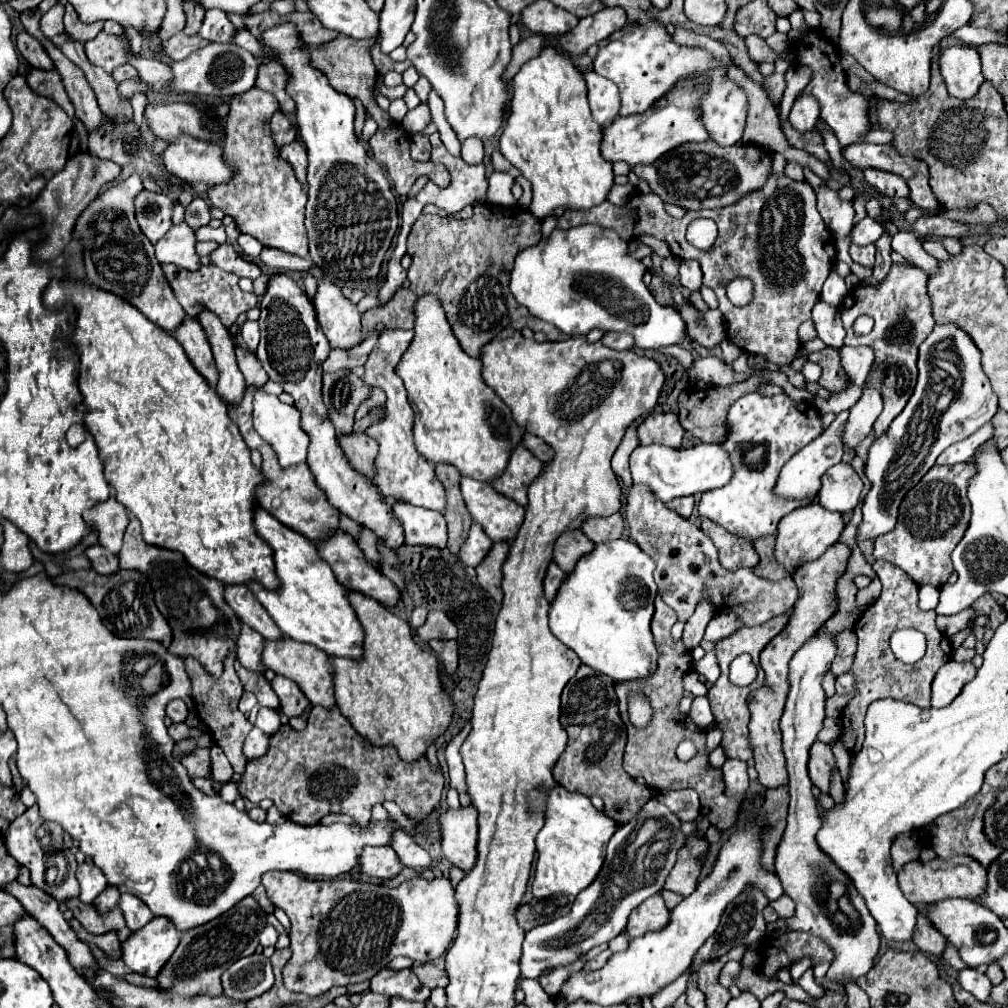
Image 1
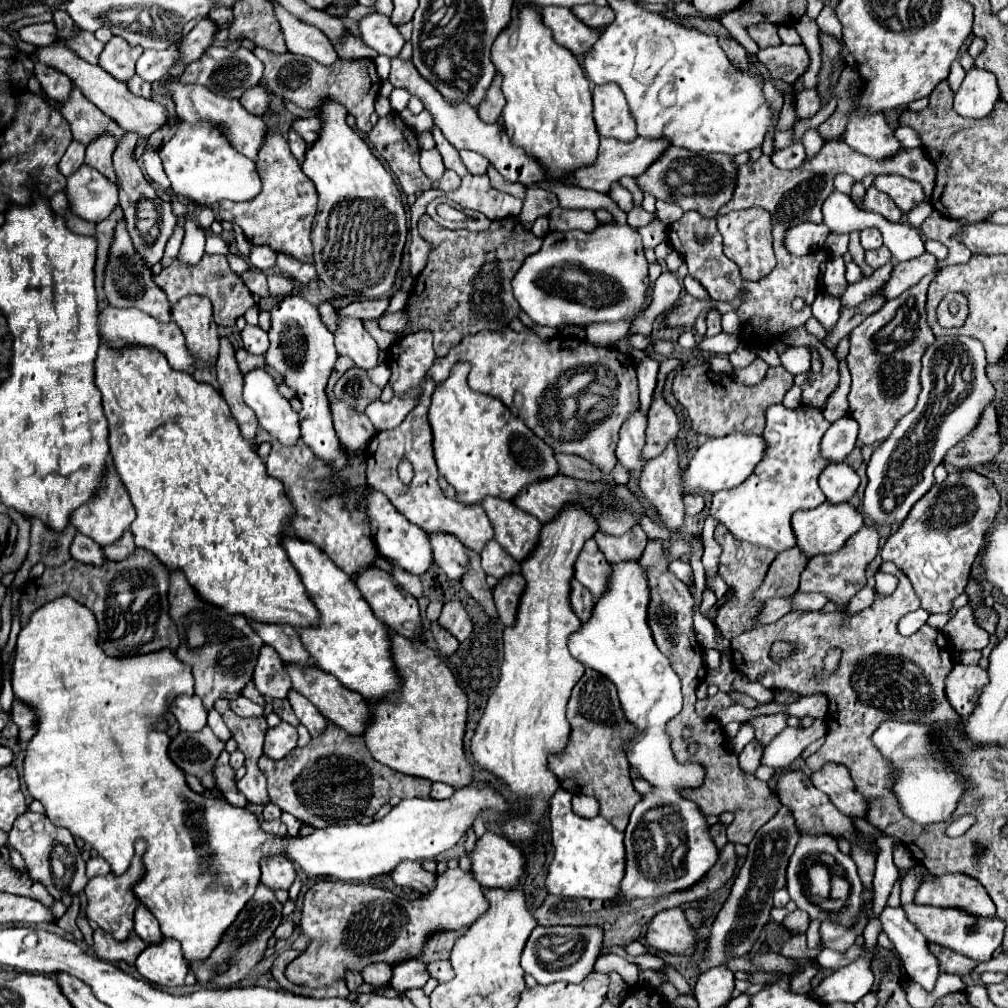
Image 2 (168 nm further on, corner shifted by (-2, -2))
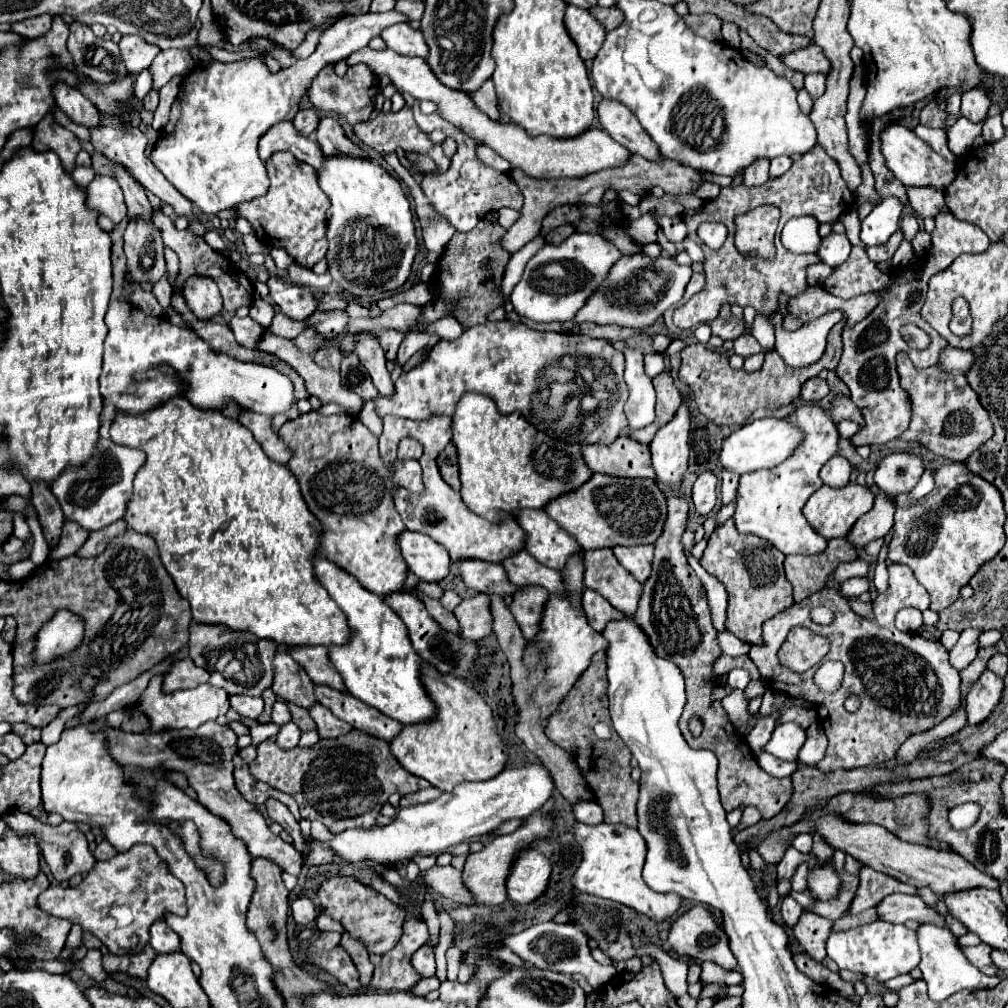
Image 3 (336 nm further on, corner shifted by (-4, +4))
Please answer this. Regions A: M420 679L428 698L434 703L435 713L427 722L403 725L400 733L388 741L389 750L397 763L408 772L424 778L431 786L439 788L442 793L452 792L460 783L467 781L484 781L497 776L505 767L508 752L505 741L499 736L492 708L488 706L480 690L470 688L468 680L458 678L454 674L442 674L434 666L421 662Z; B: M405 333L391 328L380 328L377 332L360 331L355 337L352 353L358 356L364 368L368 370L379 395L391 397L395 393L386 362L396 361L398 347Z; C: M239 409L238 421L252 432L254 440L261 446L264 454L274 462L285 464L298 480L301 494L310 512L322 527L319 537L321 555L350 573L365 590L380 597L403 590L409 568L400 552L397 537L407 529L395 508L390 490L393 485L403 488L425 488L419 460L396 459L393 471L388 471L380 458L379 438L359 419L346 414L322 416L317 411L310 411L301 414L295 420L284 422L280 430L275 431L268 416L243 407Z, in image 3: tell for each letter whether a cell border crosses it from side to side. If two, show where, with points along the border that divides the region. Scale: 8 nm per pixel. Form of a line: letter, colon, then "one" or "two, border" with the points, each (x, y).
A: one
B: two, border (374, 332), (373, 335), (379, 342), (386, 361)
C: two, border (277, 431), (277, 436), (291, 452), (286, 464)

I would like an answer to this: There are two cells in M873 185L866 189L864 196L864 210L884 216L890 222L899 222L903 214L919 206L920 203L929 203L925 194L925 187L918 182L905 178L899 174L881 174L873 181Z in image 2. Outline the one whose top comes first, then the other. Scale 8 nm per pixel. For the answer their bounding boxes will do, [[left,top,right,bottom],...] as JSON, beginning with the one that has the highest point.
[[873,175,929,214],[864,186,903,222]]

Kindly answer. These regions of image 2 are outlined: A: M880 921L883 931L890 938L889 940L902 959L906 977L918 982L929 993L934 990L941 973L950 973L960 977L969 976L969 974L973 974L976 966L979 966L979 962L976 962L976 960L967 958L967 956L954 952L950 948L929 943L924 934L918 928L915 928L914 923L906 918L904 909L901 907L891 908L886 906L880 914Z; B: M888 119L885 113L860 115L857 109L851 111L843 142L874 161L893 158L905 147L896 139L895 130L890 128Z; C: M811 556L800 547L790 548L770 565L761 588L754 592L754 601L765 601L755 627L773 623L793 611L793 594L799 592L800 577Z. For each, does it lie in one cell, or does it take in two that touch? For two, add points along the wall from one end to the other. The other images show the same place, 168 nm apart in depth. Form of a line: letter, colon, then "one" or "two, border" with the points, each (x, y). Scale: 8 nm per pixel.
A: two, border (929, 943), (928, 947), (937, 958), (941, 972)
B: one
C: two, border (791, 598), (789, 596), (780, 596), (764, 600)

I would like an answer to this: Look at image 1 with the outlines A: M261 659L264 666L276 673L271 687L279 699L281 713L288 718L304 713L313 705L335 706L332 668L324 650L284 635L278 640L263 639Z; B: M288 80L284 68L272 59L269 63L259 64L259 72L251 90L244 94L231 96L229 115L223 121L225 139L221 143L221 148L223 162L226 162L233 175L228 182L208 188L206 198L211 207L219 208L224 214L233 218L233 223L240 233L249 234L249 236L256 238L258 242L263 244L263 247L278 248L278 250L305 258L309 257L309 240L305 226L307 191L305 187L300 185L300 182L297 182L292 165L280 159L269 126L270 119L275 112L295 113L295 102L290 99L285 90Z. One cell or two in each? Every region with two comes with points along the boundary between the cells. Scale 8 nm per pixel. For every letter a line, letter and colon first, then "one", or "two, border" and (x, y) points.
A: two, border (276, 674), (282, 673), (289, 677), (299, 687), (311, 705)
B: two, border (254, 85), (269, 91), (277, 101), (279, 110)

